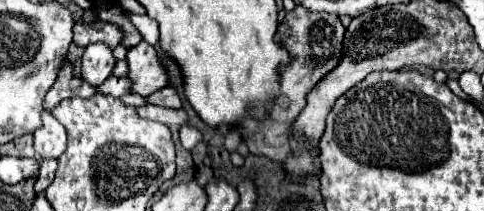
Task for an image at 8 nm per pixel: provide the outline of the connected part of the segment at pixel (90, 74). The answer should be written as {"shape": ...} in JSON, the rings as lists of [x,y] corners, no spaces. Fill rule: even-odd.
{"shape":[[[93,43],[85,47],[85,53],[81,57],[81,77],[87,83],[99,87],[111,75],[113,67],[115,67],[113,51],[105,47],[105,43]]]}

